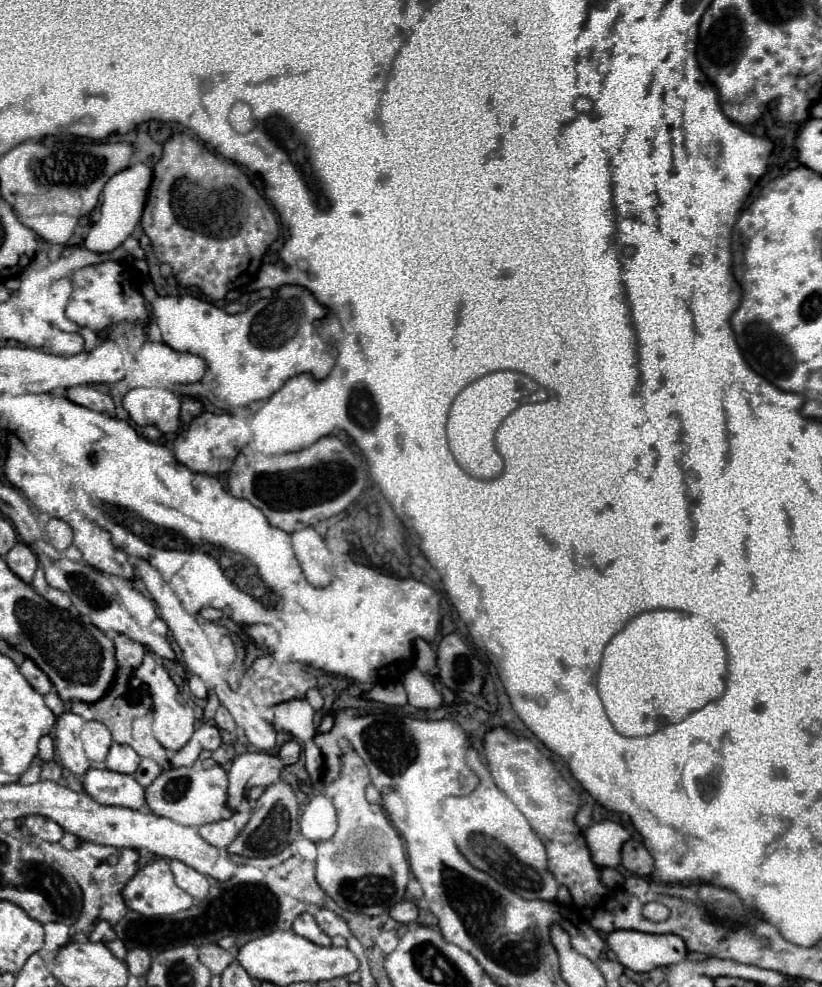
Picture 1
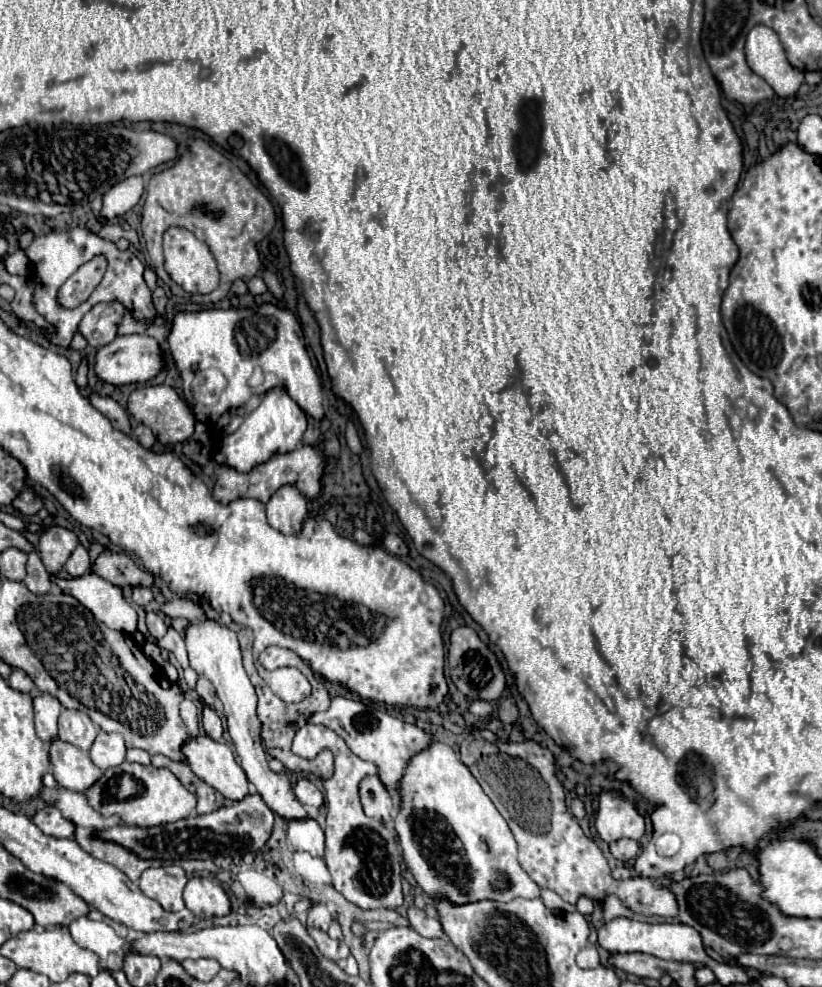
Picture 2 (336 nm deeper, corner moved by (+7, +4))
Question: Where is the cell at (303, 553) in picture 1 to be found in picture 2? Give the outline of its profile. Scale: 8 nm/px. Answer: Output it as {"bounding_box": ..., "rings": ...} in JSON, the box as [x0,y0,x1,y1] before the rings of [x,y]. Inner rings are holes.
{"bounding_box":[267,485,307,535],"rings":[[[283,485],[267,503],[267,521],[283,535],[297,535],[307,515],[305,497],[291,485]]]}

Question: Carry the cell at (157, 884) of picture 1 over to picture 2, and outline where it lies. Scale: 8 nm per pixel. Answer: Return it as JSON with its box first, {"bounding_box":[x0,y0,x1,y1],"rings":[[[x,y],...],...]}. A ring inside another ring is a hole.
{"bounding_box":[139,865,187,911],"rings":[[[163,865],[145,869],[139,879],[141,891],[149,897],[159,901],[165,911],[181,911],[185,907],[181,893],[187,883],[187,873],[177,865]]]}

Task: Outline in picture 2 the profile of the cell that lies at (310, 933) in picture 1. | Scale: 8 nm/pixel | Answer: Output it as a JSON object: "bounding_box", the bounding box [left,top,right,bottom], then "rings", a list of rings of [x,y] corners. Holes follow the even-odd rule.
{"bounding_box":[309,927,349,961],"rings":[[[313,927],[313,929],[309,929],[309,935],[313,937],[313,941],[317,943],[319,951],[321,951],[327,959],[331,959],[331,961],[341,961],[341,959],[345,959],[345,957],[349,955],[349,947],[347,947],[343,941],[331,939],[325,931]]]}

